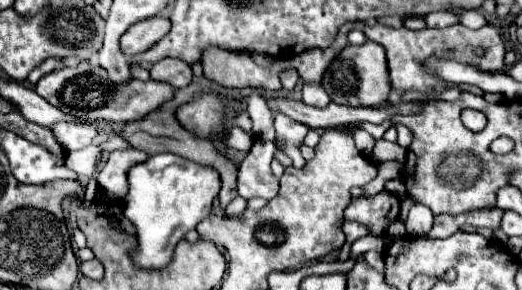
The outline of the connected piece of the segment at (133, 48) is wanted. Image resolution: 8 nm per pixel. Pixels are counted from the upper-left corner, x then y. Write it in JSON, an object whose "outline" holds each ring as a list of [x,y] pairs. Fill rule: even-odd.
{"outline":[[[153,16],[141,20],[121,36],[121,50],[127,56],[141,54],[143,50],[151,48],[157,40],[161,40],[169,30],[171,30],[171,22],[165,16]]]}

